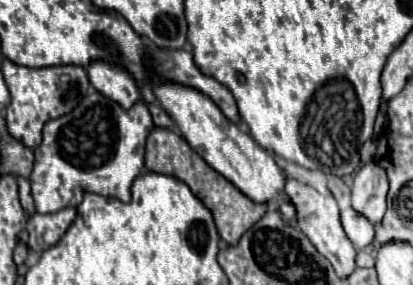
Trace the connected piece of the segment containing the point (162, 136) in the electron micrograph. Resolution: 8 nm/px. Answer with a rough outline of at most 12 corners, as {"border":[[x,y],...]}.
{"border":[[173,130],[147,138],[145,168],[175,176],[235,246],[267,212]]}

